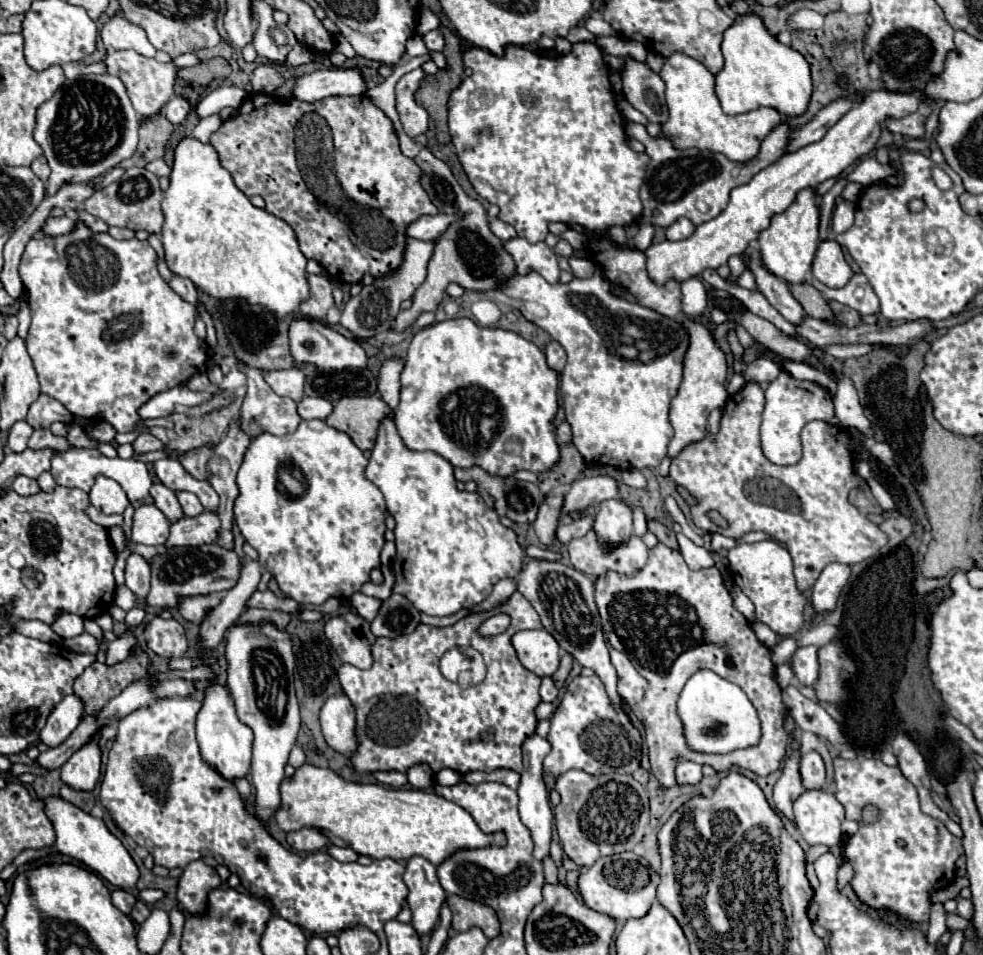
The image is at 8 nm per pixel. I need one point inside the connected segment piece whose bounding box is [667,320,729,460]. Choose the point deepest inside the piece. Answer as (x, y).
(703, 388)

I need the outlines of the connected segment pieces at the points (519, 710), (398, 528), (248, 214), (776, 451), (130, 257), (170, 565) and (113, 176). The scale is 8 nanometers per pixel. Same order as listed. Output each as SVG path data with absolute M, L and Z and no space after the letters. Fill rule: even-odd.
M515 592L505 604L491 612L469 614L453 626L435 628L419 624L411 634L397 636L397 640L377 638L371 652L373 652L373 666L369 670L357 670L351 664L343 664L337 670L339 682L345 694L351 698L357 710L357 750L351 754L349 762L353 772L365 776L379 770L395 770L407 774L407 770L415 764L427 764L433 772L441 768L455 770L459 774L467 772L491 772L497 768L509 768L515 772L523 770L521 758L521 744L527 736L535 734L537 718L535 708L541 702L539 684L541 678L529 672L517 658L515 648L511 644L511 636L521 630L541 628L541 620L535 608L525 600L519 592ZM497 612L507 614L511 618L511 626L507 634L483 638L479 634L479 626L495 616ZM455 646L471 646L481 652L487 676L481 684L471 688L453 686L449 680L443 678L439 672L441 656L455 648ZM393 694L393 696L411 696L417 700L425 712L427 722L407 722L407 716L381 716L375 718L375 724L385 726L385 734L381 736L365 736L365 704L371 696Z
M389 418L381 422L379 434L377 434L377 442L375 442L375 448L373 448L373 454L371 454L371 458L369 458L369 466L367 466L367 472L365 472L365 474L367 474L367 478L383 492L385 502L387 502L387 510L389 510L391 516L395 518L395 546L397 546L399 554L395 556L395 560L393 560L393 564L391 564L393 574L395 574L393 592L405 596L419 612L425 612L425 614L431 614L431 616L451 616L451 614L459 612L461 608L473 608L475 604L483 602L483 600L491 594L493 586L495 586L499 580L503 580L503 578L515 578L515 576L521 572L521 566L523 566L523 550L521 550L521 546L519 546L519 542L517 542L517 534L515 534L511 528L505 528L505 526L499 522L497 512L495 512L493 508L489 508L477 492L457 490L457 486L455 486L455 476L453 476L453 466L451 466L445 458L441 458L441 456L435 454L435 452L415 452L415 450L409 450L409 448L403 444L403 440L401 440L401 436L399 436L399 432L397 432L397 428L395 428L395 422L389 420Z
M183 138L179 142L179 146L175 148L175 162L173 162L173 172L171 172L171 184L165 192L165 198L163 198L163 204L161 204L161 210L163 210L163 216L165 216L165 222L163 222L163 230L161 230L161 242L163 242L163 250L165 250L165 262L169 266L169 270L181 278L189 278L195 288L199 288L203 294L211 296L211 298L217 298L217 300L243 300L247 302L249 306L261 306L265 312L269 312L277 322L281 322L287 314L291 312L297 312L299 304L305 302L309 298L309 282L307 282L307 258L303 256L303 252L299 250L299 242L297 242L297 236L293 232L293 228L269 214L265 208L255 208L249 198L235 186L231 174L221 166L219 162L219 156L217 156L217 150L211 146L211 144L201 144L199 140L195 138Z
M781 364L779 368L781 372L777 380L773 380L765 390L767 404L765 404L765 414L761 422L761 446L763 446L763 454L773 464L789 466L801 460L801 438L799 438L801 428L813 420L829 422L835 416L835 410L833 410L833 396L825 388L821 388L815 382L793 378Z
M77 222L77 228L67 234L67 236L45 236L41 240L29 240L23 258L21 258L21 266L19 266L19 276L23 280L23 286L27 288L27 300L31 306L31 326L29 326L29 334L27 334L27 350L33 358L33 364L37 368L39 374L39 382L41 382L41 394L47 394L51 398L55 398L57 402L61 402L73 416L79 418L101 418L107 424L111 424L115 428L115 432L131 432L135 428L135 424L139 422L139 414L137 410L151 400L155 394L165 392L173 386L179 386L183 382L187 382L193 374L201 372L205 368L207 362L207 344L203 340L199 340L193 332L193 322L197 318L197 310L193 308L193 304L185 302L181 296L177 296L159 276L157 272L157 264L155 264L155 250L149 246L147 240L113 240L109 234L93 234L85 224Z
M219 544L205 546L181 546L181 548L161 548L159 554L149 562L151 566L151 592L147 604L169 610L177 608L181 598L213 594L229 590L241 572L241 562L233 550L225 550Z
M121 167L112 168L102 177L98 183L95 184L95 189L100 190L117 180L121 180L124 172L125 170Z

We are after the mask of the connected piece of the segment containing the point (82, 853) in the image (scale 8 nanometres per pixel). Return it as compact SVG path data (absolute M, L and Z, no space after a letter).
M47 798L45 804L47 804L47 816L51 818L55 832L57 832L55 848L61 854L67 854L67 856L79 860L83 866L87 866L91 872L99 874L103 880L107 880L115 888L123 888L123 890L135 888L135 884L139 880L139 868L133 862L127 848L121 844L121 840L115 838L107 830L103 820L93 818L91 814L85 814L83 810L75 808L73 804L65 802L63 798Z

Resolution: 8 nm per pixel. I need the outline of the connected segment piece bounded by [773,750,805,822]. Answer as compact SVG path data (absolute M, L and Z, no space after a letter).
M797 750L791 754L791 758L785 762L783 766L783 774L775 784L773 790L773 802L775 808L779 812L783 812L791 822L793 822L793 800L797 800L797 796L801 796L801 792L805 792L803 784L801 784L801 776L799 776L799 754Z

